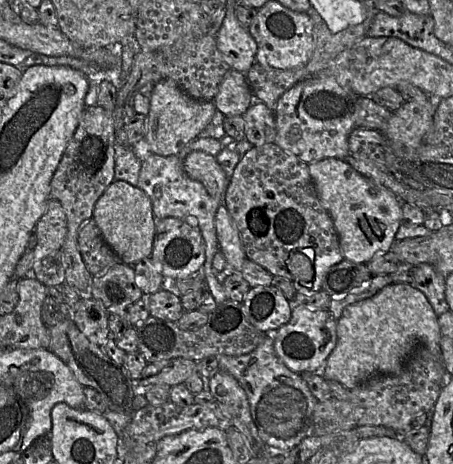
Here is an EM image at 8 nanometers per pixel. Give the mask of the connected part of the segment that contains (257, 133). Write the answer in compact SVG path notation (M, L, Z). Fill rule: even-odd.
M254 101L243 117L245 138L254 147L275 142L277 134L275 114L263 102Z

